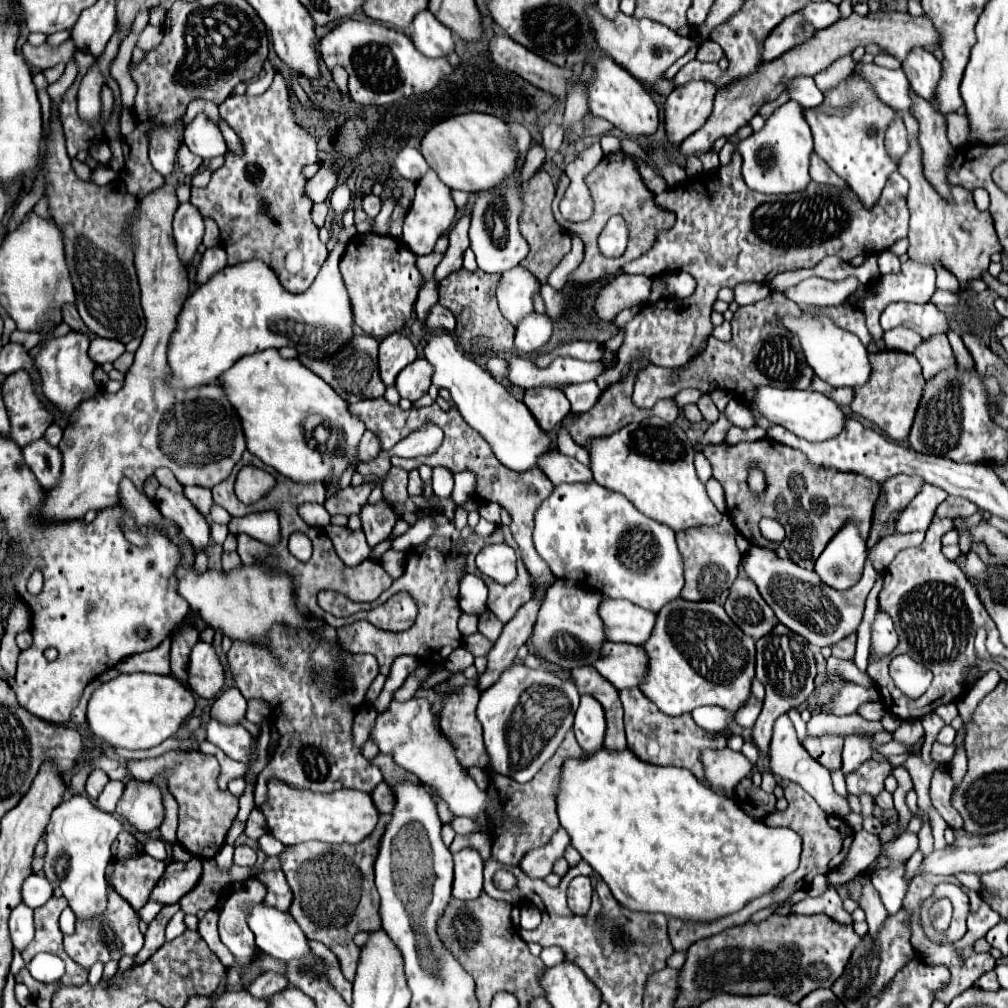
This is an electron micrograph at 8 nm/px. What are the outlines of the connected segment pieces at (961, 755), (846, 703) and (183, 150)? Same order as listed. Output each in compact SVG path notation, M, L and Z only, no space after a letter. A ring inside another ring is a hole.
M958 745L958 751L956 751L950 767L952 767L952 781L954 781L954 791L956 791L966 775L966 753L964 753L962 745Z
M847 681L840 693L832 697L832 701L818 710L816 713L848 715L856 712L856 709L865 702L877 702L881 700L878 690L866 689L854 682Z
M180 145L180 149L178 149L178 165L180 165L184 175L194 175L198 171L198 167L202 165L202 157L196 157L194 153L190 153L190 149L186 145Z

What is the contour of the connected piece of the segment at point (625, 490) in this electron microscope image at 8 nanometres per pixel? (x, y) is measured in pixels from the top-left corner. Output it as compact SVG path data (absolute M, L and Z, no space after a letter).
M648 417L642 423L622 427L610 437L594 439L584 447L590 451L596 483L626 495L638 511L668 525L676 533L700 525L718 525L722 519L722 513L710 503L696 475L694 445L676 423Z

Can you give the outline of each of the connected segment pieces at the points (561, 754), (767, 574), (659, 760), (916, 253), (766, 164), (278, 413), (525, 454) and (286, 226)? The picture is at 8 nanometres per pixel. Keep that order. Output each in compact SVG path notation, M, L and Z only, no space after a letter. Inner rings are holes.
M568 731L562 747L554 753L550 763L546 763L546 767L542 767L542 771L534 775L532 781L516 783L514 779L506 775L498 775L498 773L494 775L494 771L488 773L490 777L490 787L488 787L490 817L498 819L492 827L492 855L496 861L504 865L516 865L526 851L550 841L550 835L560 827L558 815L556 815L556 793L558 793L562 763L566 759L582 759L582 757L584 757L584 751L576 743L574 731ZM494 815L502 815L502 817L494 817Z
M752 545L750 551L746 551L746 555L742 557L742 565L748 577L758 585L760 595L766 599L766 603L770 603L778 621L790 631L804 637L808 645L818 649L832 647L840 639L856 633L864 615L864 601L876 581L876 569L872 567L870 557L866 557L860 583L846 591L828 587L814 571L798 567L790 559L780 559L772 549L764 549L758 545Z
M638 687L620 691L620 699L624 705L624 727L626 727L628 747L644 763L684 767L684 769L692 771L696 775L696 779L704 781L700 751L702 749L722 749L722 747L726 747L726 741L732 735L730 729L726 729L722 733L704 731L690 719L690 715L670 717L670 715L662 713L658 707L654 707L654 703L650 699L644 697L644 693Z
M916 141L910 143L908 153L900 159L900 175L906 177L910 183L908 191L908 211L910 211L910 233L908 233L908 257L912 261L924 263L924 265L942 265L948 269L964 289L968 281L980 279L982 273L990 265L990 255L1000 253L1002 245L998 241L994 219L990 211L978 211L972 199L972 193L962 187L950 187L954 201L944 201L932 187L926 183L922 175L922 159L920 159L920 147Z
M788 101L778 107L766 121L766 125L752 133L748 139L738 143L738 149L744 157L742 175L746 185L758 193L796 193L810 183L808 163L812 153L812 133L804 119L804 109Z
M278 349L244 355L228 369L228 373L222 373L220 385L242 421L246 449L278 473L302 483L324 483L326 477L340 477L348 463L354 463L356 447L366 431L364 423L346 413L348 403L342 401L342 397L324 379L304 367L298 359L284 359ZM308 415L320 415L324 421L340 429L342 441L332 455L308 447L302 427Z
M434 333L426 343L424 357L434 367L432 383L436 387L450 391L466 423L474 427L490 443L494 455L506 467L512 467L514 471L526 471L536 465L540 455L550 451L550 437L538 427L528 407L522 401L514 399L514 395L500 381L496 381L486 369L482 369L478 363L466 357L466 353L460 351L454 335Z
M276 73L272 85L264 95L258 95L258 97L230 95L220 105L220 115L240 137L244 151L242 155L228 151L224 165L212 173L210 183L204 189L192 189L190 203L198 207L202 217L210 217L218 223L220 243L228 253L228 265L236 265L250 259L262 259L278 275L286 291L304 293L314 283L316 275L320 273L320 267L328 257L326 245L322 245L318 239L320 229L310 219L312 203L304 195L306 179L302 175L302 167L318 161L316 139L296 123L290 109L288 87L280 73Z

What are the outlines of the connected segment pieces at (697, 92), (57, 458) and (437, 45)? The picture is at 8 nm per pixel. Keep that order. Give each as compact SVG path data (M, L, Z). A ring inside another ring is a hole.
M704 81L688 83L668 95L664 105L664 125L670 145L680 145L688 135L706 123L712 111L714 95L716 87Z
M44 437L28 443L24 449L24 459L26 465L32 469L32 473L36 475L38 483L50 491L58 485L60 475L62 475L62 451L58 447L52 447Z
M422 11L414 19L412 41L426 57L446 57L454 51L454 37L430 11Z

